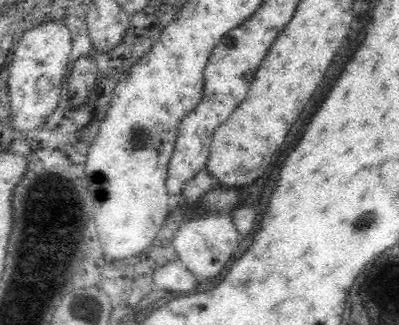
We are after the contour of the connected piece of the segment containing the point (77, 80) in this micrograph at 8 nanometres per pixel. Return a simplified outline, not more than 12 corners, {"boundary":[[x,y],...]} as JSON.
{"boundary":[[90,56],[73,62],[69,104],[79,108],[94,92],[97,65]]}

